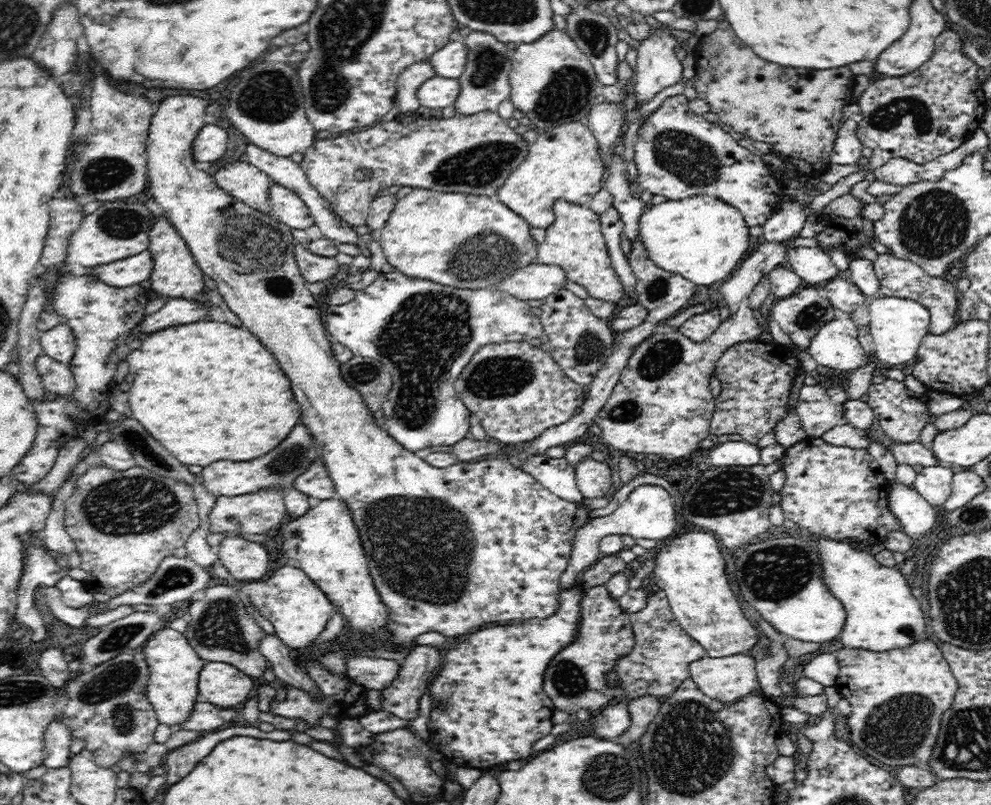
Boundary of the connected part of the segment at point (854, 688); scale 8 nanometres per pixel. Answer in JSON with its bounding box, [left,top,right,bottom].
[835,641,959,769]

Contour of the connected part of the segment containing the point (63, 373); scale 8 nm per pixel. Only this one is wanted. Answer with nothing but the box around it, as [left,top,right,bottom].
[36,354,76,401]

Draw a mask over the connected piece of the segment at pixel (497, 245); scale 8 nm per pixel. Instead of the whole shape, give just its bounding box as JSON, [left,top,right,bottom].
[378,189,537,289]

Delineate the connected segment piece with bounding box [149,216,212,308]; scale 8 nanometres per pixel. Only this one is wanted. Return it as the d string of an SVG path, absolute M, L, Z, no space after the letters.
M157 216L150 229L149 236L149 251L153 258L153 271L149 278L150 291L164 300L184 298L196 301L196 303L202 303L208 308L212 306L208 300L199 300L200 296L203 297L208 292L208 288L204 284L204 273L196 264L186 242L176 232L176 229L172 227L172 223L166 217Z

